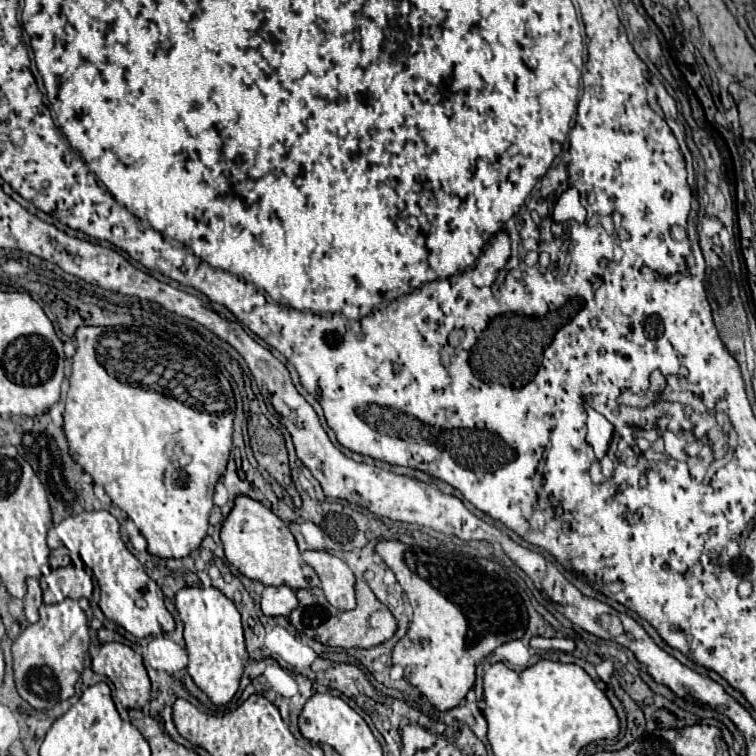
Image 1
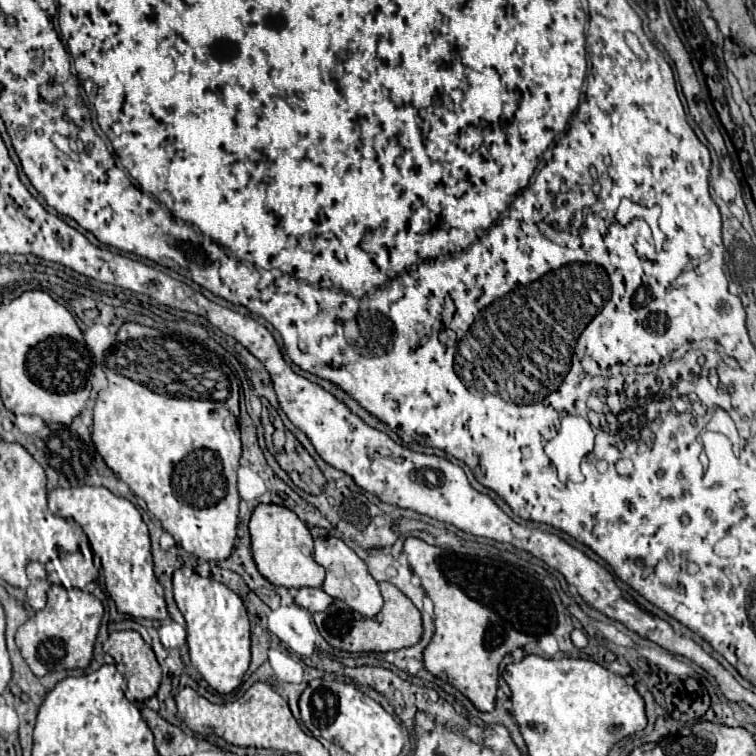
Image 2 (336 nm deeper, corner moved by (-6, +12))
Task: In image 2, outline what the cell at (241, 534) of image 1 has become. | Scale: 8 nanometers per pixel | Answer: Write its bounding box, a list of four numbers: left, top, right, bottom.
[251,504,323,588]

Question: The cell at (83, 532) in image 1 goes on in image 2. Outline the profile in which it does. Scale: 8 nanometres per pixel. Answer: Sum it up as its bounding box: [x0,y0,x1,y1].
[49,486,169,620]

